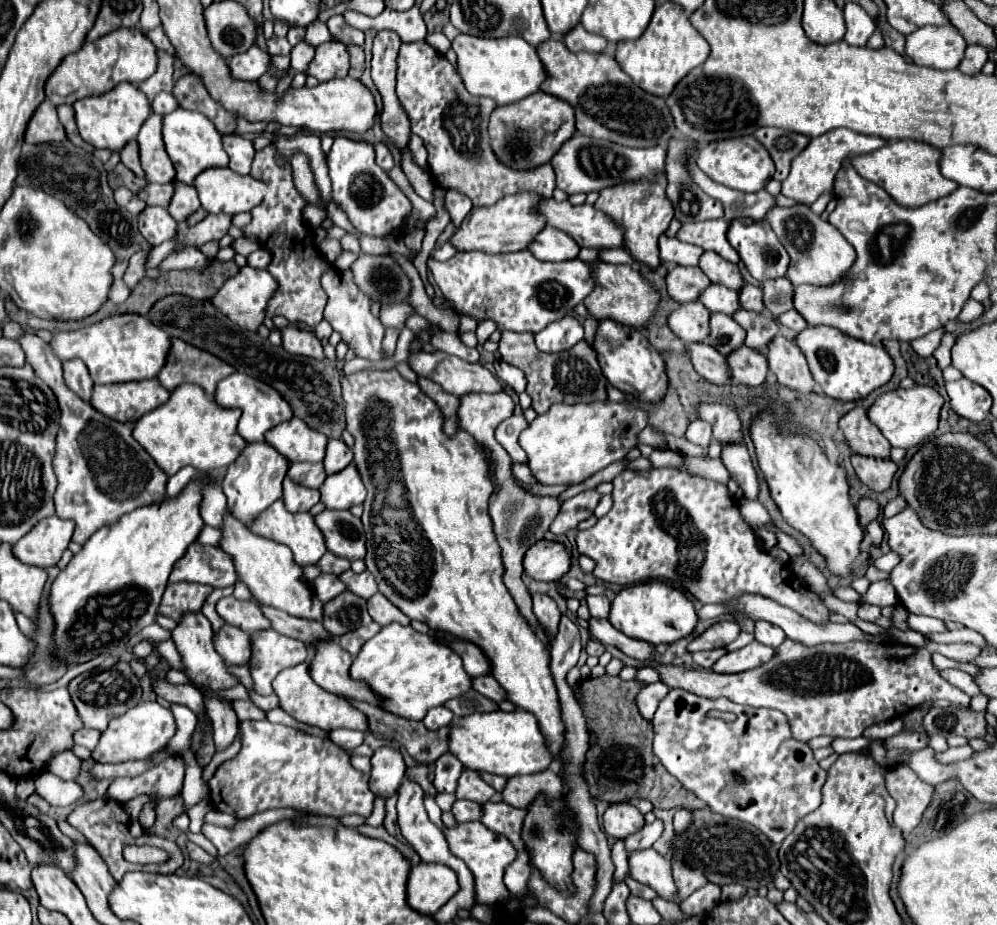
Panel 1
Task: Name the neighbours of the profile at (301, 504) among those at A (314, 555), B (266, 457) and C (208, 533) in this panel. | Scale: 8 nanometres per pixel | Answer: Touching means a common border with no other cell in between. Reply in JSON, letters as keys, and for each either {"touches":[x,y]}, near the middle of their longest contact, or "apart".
{"A":{"touches":[292,511]},"B":{"touches":[282,487]},"C":"apart"}

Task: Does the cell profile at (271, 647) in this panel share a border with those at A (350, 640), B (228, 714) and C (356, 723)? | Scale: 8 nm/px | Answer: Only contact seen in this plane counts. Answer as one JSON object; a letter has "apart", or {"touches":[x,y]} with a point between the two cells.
{"A":"apart","B":"apart","C":{"touches":[284,669]}}

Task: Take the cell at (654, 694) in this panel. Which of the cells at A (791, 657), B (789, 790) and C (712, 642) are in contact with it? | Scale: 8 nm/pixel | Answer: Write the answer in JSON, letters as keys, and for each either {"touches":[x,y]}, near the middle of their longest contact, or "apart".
{"A":{"touches":[666,684]},"B":{"touches":[659,703]},"C":"apart"}

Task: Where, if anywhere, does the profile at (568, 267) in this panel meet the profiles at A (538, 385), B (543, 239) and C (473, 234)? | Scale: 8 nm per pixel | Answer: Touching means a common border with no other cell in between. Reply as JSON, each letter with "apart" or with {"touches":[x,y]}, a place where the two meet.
{"A":{"touches":[519,331]},"B":{"touches":[549,260]},"C":{"touches":[492,253]}}

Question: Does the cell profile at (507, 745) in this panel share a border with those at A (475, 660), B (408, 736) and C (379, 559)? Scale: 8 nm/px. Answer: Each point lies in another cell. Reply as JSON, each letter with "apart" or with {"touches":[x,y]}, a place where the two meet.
{"A":"apart","B":{"touches":[448,737]},"C":{"touches":[540,729]}}

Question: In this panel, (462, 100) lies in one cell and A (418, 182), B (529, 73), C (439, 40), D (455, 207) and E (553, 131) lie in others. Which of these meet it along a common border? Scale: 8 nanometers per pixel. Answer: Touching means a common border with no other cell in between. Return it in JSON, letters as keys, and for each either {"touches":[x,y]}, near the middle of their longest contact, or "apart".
{"A":{"touches":[431,177]},"B":{"touches":[472,93]},"C":{"touches":[433,47]},"D":{"touches":[463,195]},"E":{"touches":[497,155]}}

